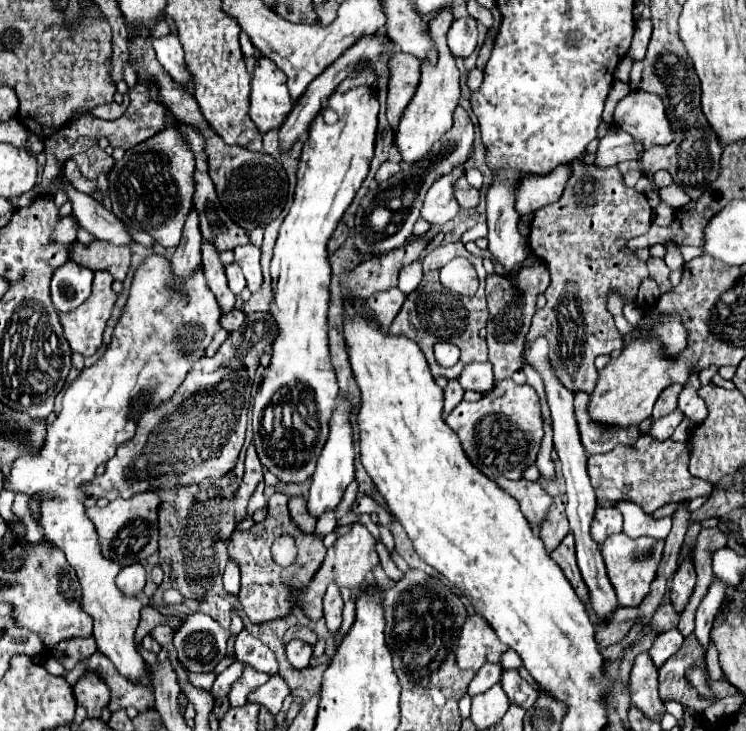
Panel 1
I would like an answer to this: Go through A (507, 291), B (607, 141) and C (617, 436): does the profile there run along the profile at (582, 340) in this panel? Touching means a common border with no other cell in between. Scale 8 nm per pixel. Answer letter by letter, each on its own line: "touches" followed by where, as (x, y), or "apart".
A: touches (548, 273)
B: touches (604, 169)
C: touches (582, 393)

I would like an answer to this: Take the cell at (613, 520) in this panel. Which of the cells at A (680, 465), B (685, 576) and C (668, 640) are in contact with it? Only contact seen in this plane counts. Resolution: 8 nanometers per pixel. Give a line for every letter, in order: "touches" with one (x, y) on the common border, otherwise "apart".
A: touches (605, 507)
B: apart
C: apart

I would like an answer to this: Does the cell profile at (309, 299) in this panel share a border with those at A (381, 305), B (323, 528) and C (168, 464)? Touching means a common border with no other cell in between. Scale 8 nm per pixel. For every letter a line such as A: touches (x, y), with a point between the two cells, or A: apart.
A: apart
B: touches (325, 512)
C: touches (275, 324)

